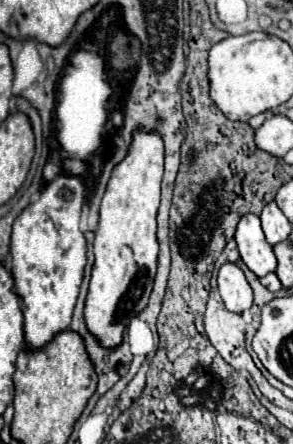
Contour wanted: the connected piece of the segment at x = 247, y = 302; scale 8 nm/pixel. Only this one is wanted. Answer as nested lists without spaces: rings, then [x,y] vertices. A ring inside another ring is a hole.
[[[223,264],[219,270],[219,290],[221,290],[221,298],[227,306],[229,312],[245,312],[251,308],[253,304],[253,292],[251,286],[245,280],[243,270],[237,264]]]

